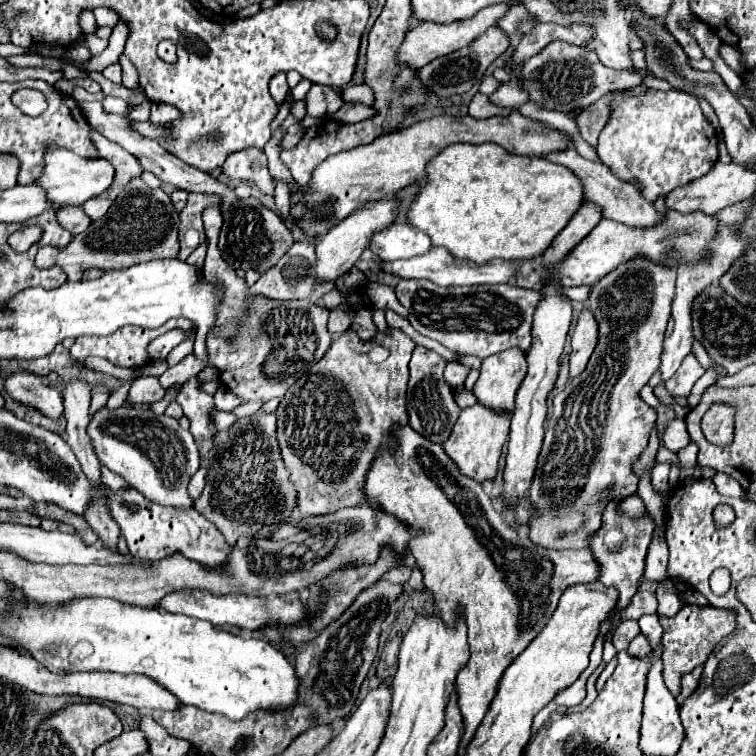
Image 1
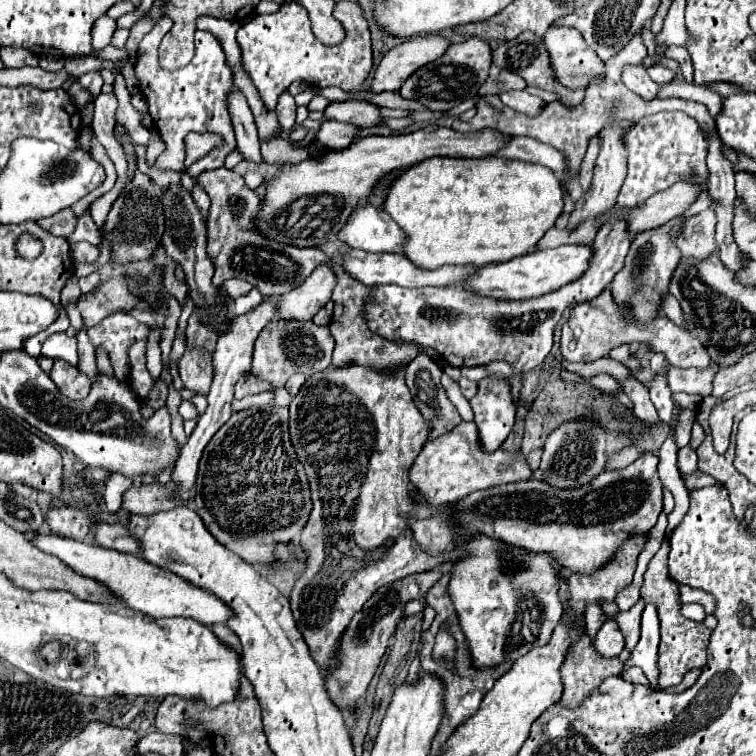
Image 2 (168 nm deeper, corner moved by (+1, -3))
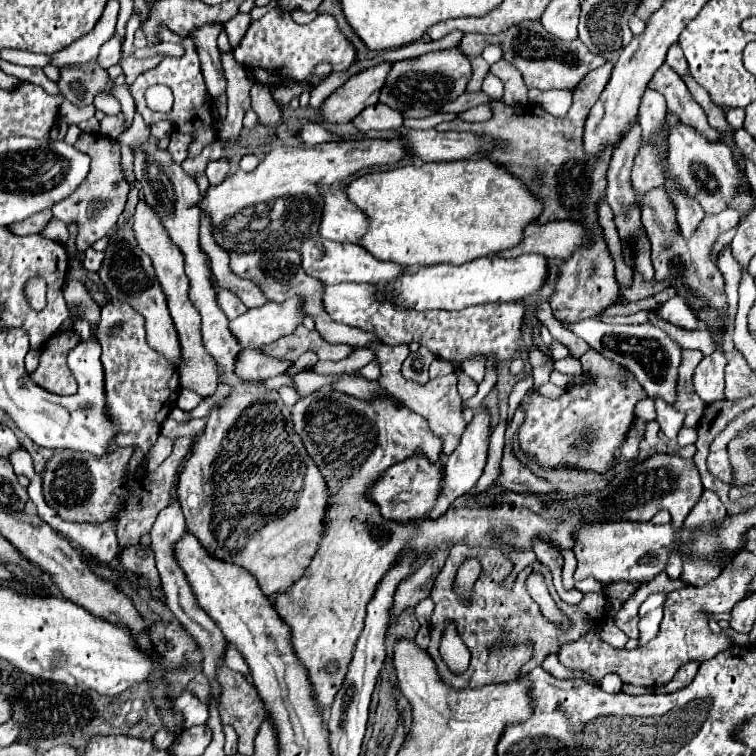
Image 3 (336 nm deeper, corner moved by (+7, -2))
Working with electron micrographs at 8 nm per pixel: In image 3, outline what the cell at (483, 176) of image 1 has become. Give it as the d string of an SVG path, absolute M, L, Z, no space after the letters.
M491 158L481 160L453 160L427 162L421 166L403 166L385 172L369 172L353 180L347 188L349 200L357 204L369 218L369 232L359 242L375 258L403 264L407 268L421 268L433 264L465 264L475 258L485 258L521 244L523 230L541 216L543 200L523 186L515 174L509 174L499 162Z

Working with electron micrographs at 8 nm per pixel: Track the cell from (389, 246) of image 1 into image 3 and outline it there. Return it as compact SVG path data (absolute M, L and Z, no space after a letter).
M325 186L325 208L321 222L321 236L331 242L351 242L357 244L361 234L369 228L369 220L353 206L341 186Z

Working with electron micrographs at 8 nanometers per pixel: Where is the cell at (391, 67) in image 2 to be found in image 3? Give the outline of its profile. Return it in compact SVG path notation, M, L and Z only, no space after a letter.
M381 62L349 78L335 94L323 102L323 118L329 122L351 122L363 108L377 104L381 86L385 84L391 68L393 62Z

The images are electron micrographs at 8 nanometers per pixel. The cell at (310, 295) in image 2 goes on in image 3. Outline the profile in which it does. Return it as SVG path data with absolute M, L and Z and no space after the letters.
M289 298L289 302L269 300L265 306L251 308L243 316L231 320L229 328L243 348L261 348L291 334L303 318L305 314L301 314L297 298Z

